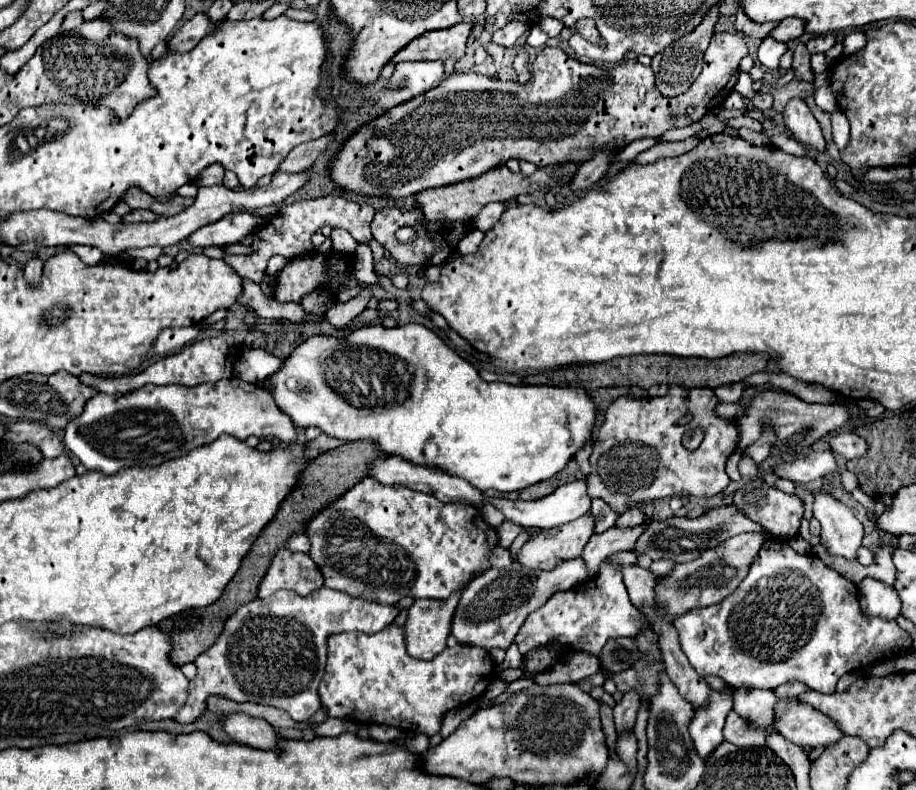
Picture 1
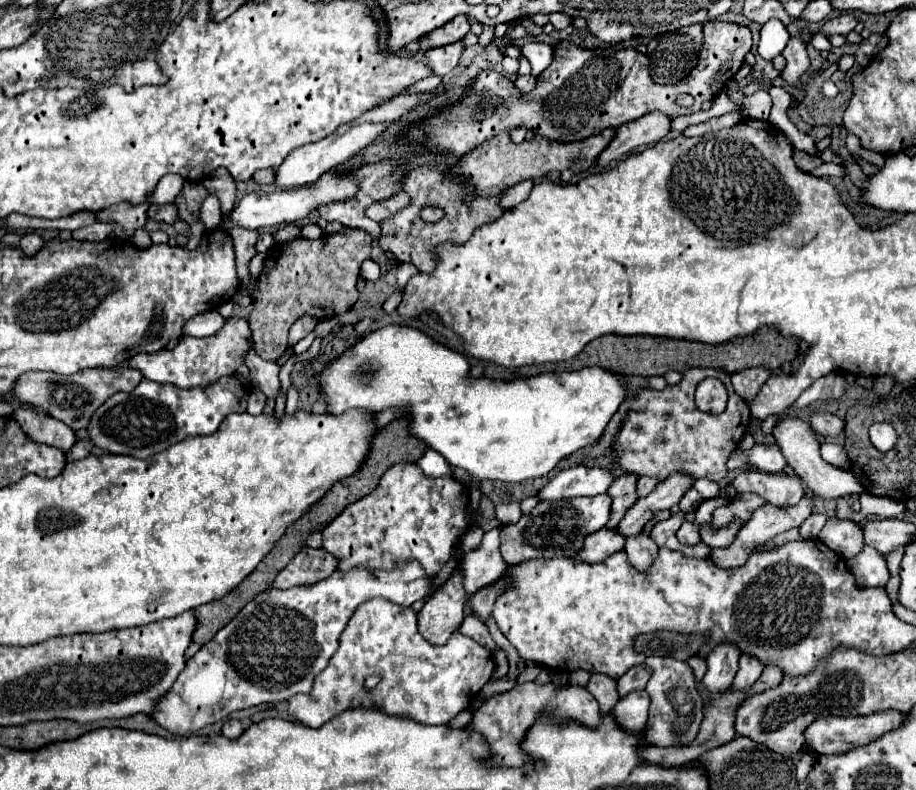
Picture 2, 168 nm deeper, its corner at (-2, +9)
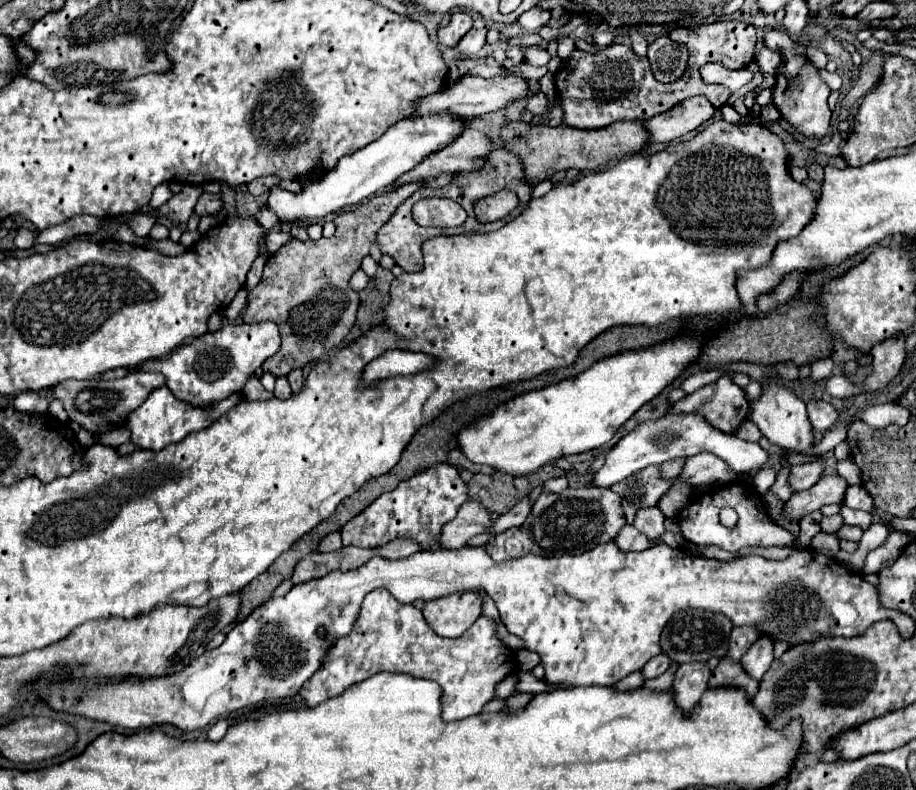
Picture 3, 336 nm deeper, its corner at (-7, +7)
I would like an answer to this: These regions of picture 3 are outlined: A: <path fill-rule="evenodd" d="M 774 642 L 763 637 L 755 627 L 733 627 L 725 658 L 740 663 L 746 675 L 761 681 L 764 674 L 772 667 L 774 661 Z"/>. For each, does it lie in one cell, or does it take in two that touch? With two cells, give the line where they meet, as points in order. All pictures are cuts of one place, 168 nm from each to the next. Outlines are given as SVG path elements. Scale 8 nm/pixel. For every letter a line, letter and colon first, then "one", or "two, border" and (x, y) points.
A: two, border (761, 636), (748, 648), (740, 658), (740, 662)

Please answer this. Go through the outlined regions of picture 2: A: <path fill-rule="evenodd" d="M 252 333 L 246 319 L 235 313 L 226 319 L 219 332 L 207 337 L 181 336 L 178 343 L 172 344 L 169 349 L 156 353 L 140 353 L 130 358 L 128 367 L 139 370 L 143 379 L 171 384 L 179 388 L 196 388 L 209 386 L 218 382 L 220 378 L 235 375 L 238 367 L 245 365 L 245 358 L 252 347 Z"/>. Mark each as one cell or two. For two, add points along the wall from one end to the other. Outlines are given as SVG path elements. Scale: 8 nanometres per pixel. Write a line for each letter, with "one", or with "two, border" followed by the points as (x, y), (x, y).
A: one

